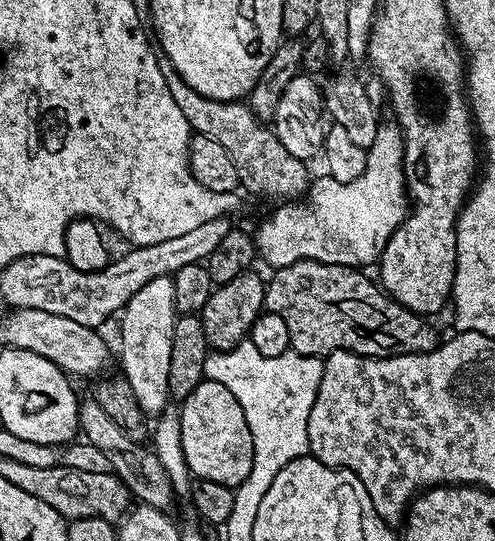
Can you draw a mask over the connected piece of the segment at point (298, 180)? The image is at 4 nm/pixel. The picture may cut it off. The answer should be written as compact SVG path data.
M167 59L161 60L160 70L166 79L166 87L170 87L174 103L178 103L182 115L186 115L186 123L193 134L214 139L214 143L222 143L226 155L230 155L234 163L234 171L238 171L241 190L249 189L256 197L269 197L272 203L300 199L307 194L310 188L309 166L286 151L273 130L252 112L251 105L243 100L219 101L198 95L198 91L184 82L182 75L174 71Z

